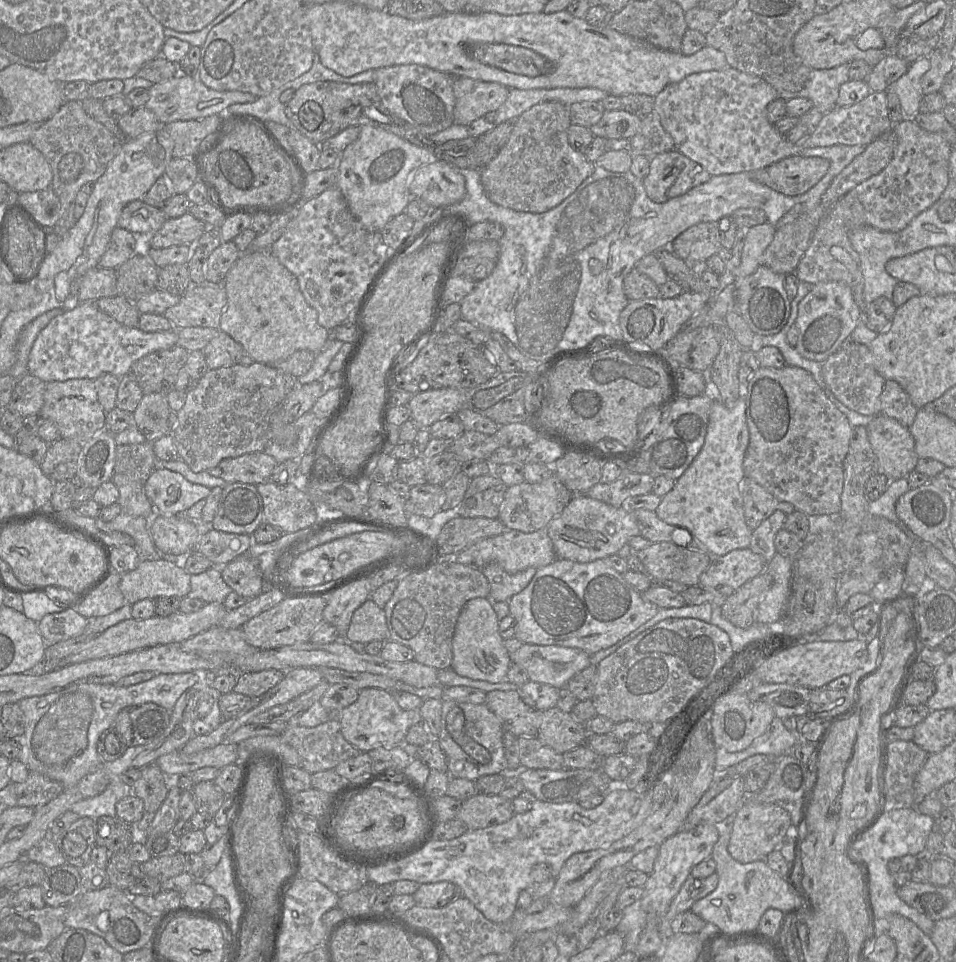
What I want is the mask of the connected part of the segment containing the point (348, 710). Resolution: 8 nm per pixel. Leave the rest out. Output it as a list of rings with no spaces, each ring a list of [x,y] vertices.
[[[364,688],[359,691],[358,699],[343,709],[341,732],[344,738],[360,752],[369,752],[375,748],[391,749],[402,745],[409,728],[419,720],[418,710],[404,710],[395,700],[393,693],[380,688]]]

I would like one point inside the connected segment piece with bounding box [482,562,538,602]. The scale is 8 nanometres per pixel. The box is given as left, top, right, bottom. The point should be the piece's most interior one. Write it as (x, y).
(503, 585)

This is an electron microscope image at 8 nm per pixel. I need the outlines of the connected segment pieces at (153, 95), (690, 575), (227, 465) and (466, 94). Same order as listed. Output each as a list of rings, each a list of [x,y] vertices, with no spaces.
[[[181,73],[166,81],[153,84],[148,90],[149,100],[145,107],[154,113],[161,124],[223,114],[230,105],[254,102],[257,99],[255,95],[247,92],[213,90],[203,84],[197,76]]]
[[[671,542],[651,543],[635,552],[654,583],[673,580],[687,587],[699,585],[700,576],[712,561],[709,553]]]
[[[253,452],[236,458],[222,460],[208,473],[227,483],[260,484],[270,481],[273,471],[277,467],[276,459],[265,452]]]
[[[453,76],[454,124],[467,126],[486,113],[497,111],[506,101],[509,88],[464,76]]]

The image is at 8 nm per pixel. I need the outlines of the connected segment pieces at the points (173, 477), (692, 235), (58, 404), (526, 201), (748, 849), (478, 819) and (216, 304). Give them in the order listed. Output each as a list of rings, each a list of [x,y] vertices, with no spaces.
[[[157,468],[144,483],[144,491],[157,514],[175,515],[206,499],[211,489],[193,484],[177,472]]]
[[[701,222],[678,235],[670,250],[686,263],[706,261],[721,249],[717,222]]]
[[[69,379],[46,383],[44,403],[39,416],[53,421],[60,437],[83,443],[106,427],[106,412],[98,400],[94,380]]]
[[[556,101],[540,102],[522,113],[516,119],[508,141],[496,157],[481,170],[481,182],[489,200],[516,211],[543,213],[573,194],[580,184],[592,175],[595,163],[569,144],[567,131],[571,124],[569,105]]]
[[[745,800],[744,804],[732,817],[732,832],[728,851],[733,859],[745,864],[766,857],[791,836],[793,826],[789,813],[780,806]]]
[[[477,793],[462,802],[456,818],[463,821],[468,830],[475,830],[504,823],[513,815],[512,800]]]
[[[223,283],[191,285],[179,303],[163,314],[176,329],[206,327],[219,329],[222,312],[227,305]]]

